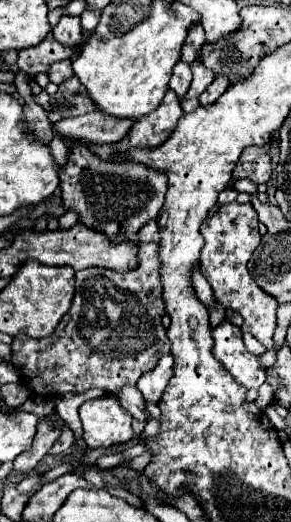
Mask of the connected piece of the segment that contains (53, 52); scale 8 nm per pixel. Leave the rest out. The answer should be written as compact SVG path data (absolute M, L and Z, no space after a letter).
M49 33L39 45L19 51L17 67L23 73L35 77L39 73L47 73L55 61L71 59L71 57L79 55L79 51L81 51L81 47L67 47L67 45L59 43L57 39L53 39L53 35Z

